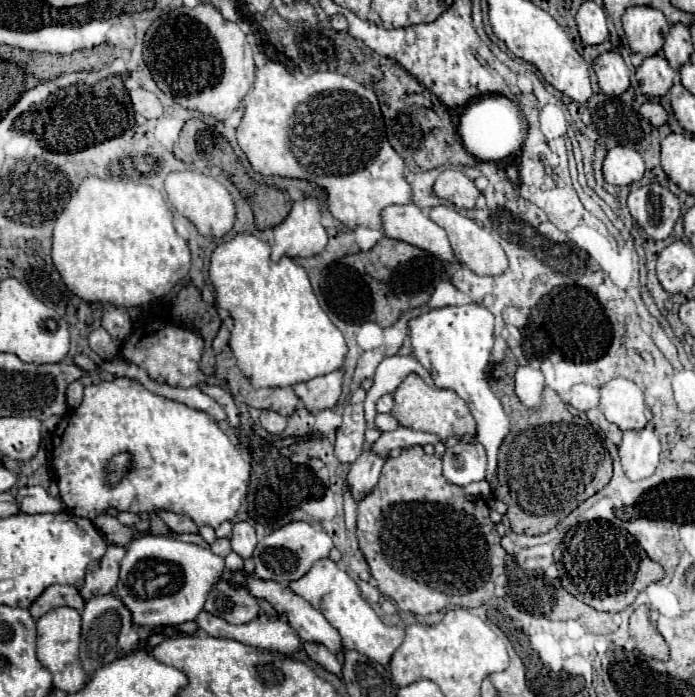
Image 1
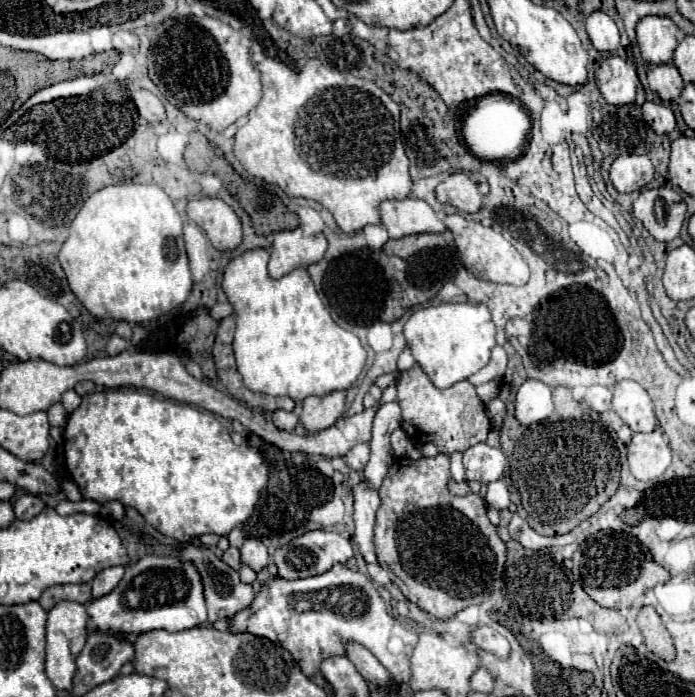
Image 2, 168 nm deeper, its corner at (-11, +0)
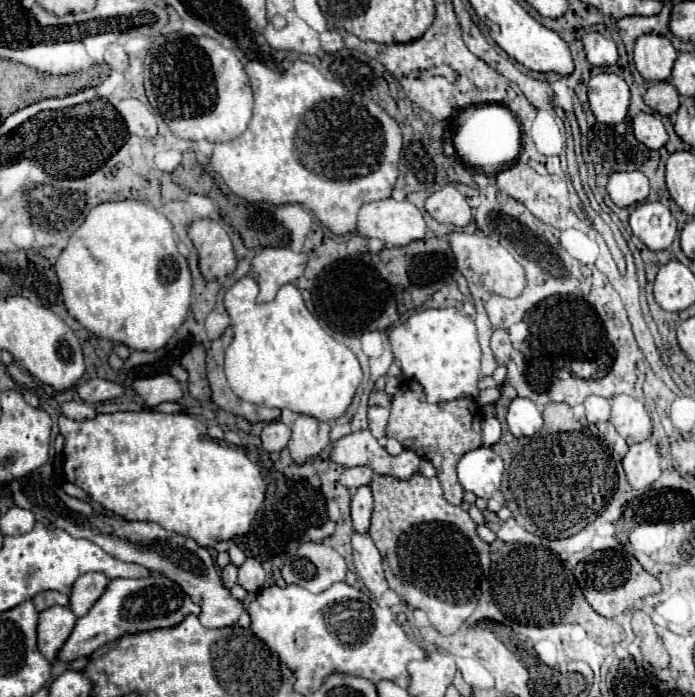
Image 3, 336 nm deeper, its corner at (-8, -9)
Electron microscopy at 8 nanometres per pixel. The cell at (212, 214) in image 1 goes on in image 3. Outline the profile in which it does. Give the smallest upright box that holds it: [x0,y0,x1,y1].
[188,219,236,279]

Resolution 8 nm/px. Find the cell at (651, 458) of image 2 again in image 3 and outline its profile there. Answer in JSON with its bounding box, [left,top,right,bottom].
[622,441,660,489]

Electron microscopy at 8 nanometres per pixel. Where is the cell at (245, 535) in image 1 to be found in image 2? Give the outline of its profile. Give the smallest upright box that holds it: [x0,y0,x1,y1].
[241,538,269,572]

